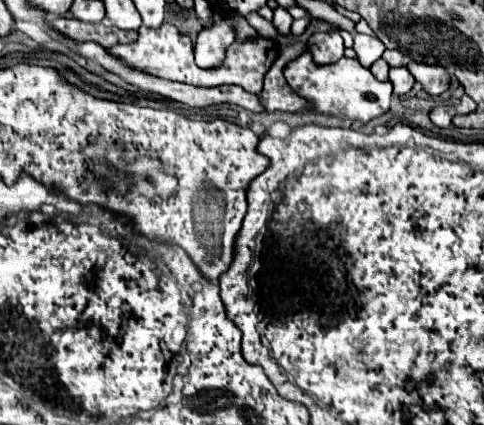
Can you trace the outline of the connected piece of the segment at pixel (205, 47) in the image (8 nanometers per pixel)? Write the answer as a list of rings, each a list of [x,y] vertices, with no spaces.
[[[230,19],[222,23],[202,29],[196,39],[196,65],[198,67],[218,67],[222,65],[226,47],[234,43],[234,31]]]

